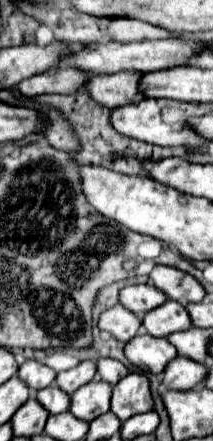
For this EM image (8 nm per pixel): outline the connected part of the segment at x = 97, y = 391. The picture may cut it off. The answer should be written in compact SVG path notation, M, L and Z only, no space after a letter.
M101 380L87 382L77 392L71 394L69 412L79 420L87 420L87 422L95 420L97 416L109 412L111 390L113 390L113 386L103 384Z

